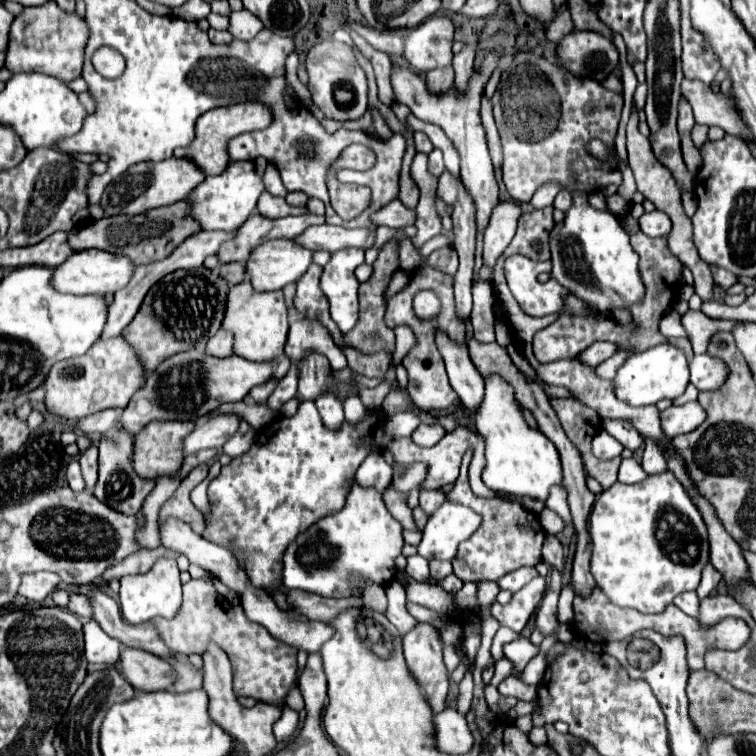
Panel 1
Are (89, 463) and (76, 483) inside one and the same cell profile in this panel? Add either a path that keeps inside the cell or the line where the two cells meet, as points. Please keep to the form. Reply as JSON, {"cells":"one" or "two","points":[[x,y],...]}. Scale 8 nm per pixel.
{"cells":"two","points":[[76,458],[77,461],[80,463],[87,491]]}

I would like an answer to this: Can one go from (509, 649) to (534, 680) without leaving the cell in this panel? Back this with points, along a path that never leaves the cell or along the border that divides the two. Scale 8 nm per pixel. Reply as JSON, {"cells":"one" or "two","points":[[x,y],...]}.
{"cells":"two","points":[[521,674],[528,665],[528,662],[538,654],[539,646]]}

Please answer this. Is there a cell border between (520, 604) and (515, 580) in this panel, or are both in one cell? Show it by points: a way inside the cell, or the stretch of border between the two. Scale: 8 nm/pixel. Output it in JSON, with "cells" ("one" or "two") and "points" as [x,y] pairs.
{"cells":"two","points":[[513,595],[516,592],[519,592],[522,588],[524,588],[524,586],[527,583],[530,583],[532,580],[534,580],[534,578],[541,576]]}

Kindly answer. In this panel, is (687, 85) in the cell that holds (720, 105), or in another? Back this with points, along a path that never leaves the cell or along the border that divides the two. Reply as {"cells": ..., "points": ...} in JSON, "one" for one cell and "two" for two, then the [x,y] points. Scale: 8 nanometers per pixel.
{"cells":"one","points":[[700,97]]}

